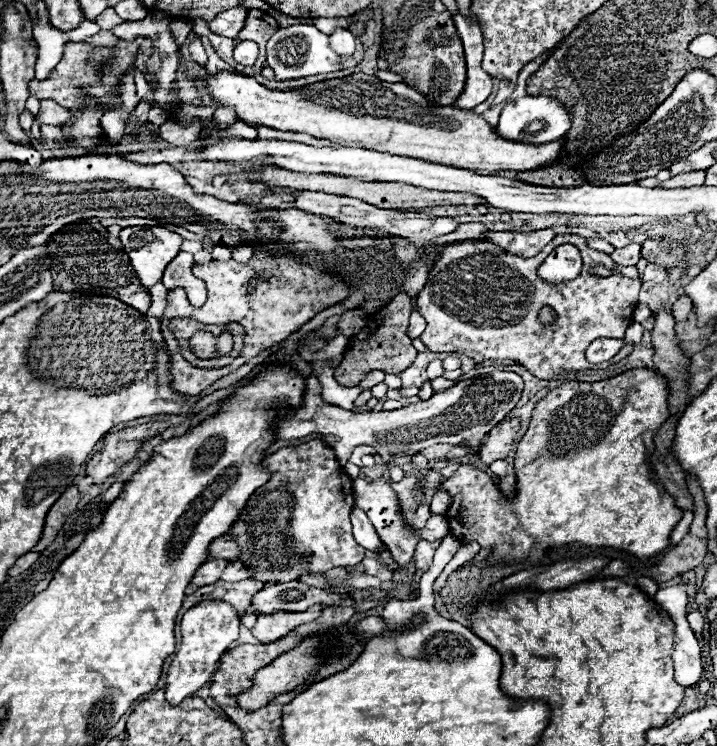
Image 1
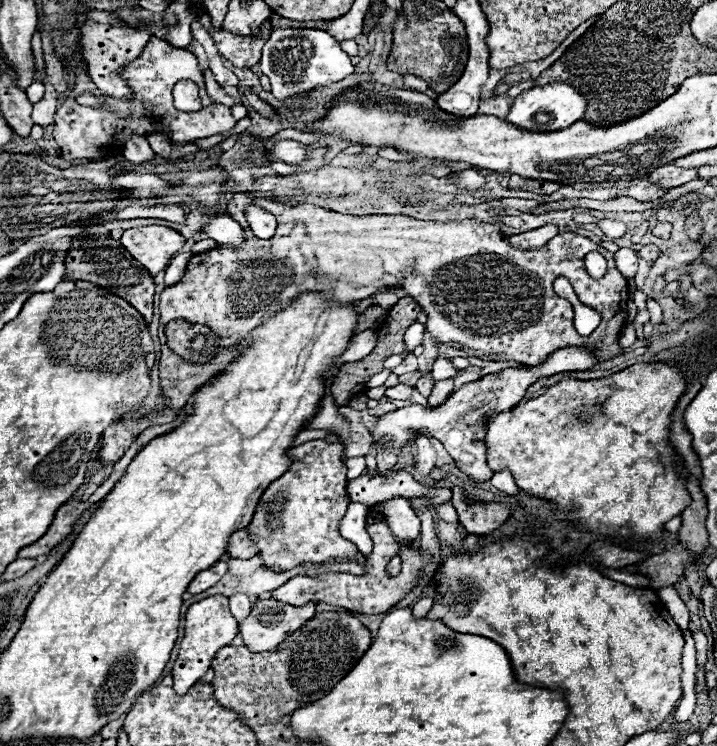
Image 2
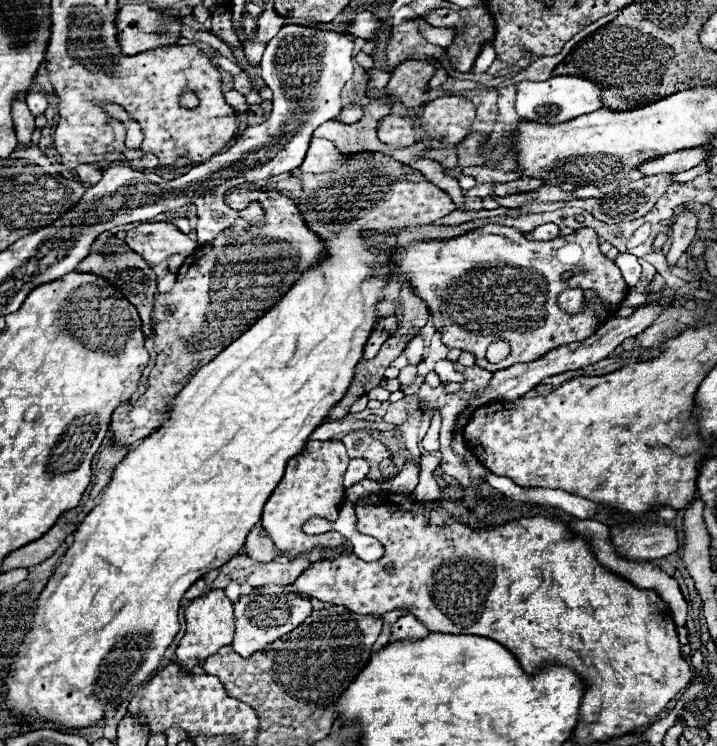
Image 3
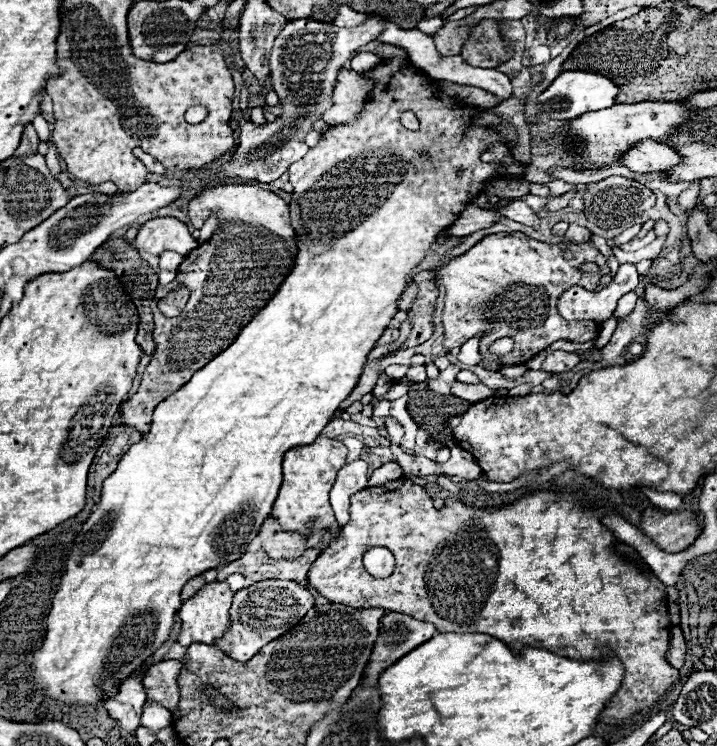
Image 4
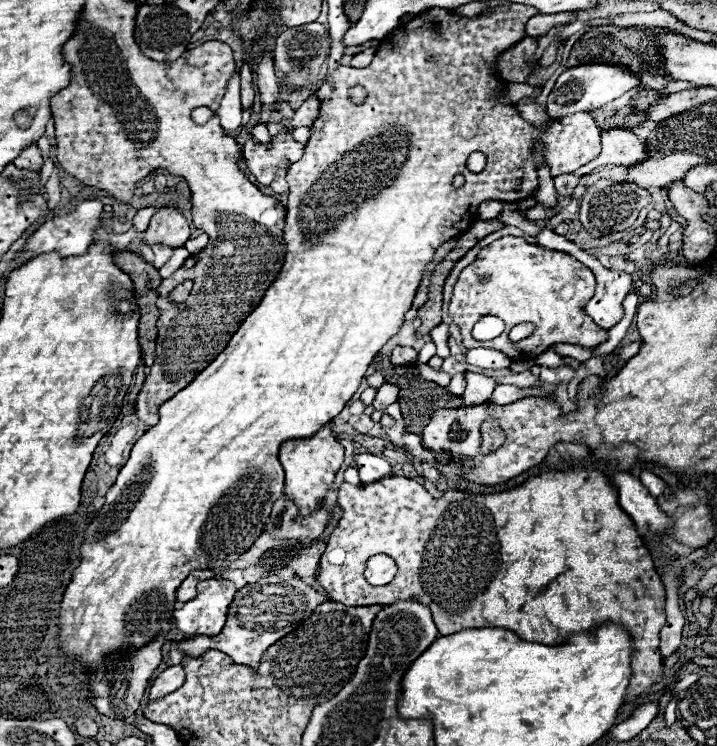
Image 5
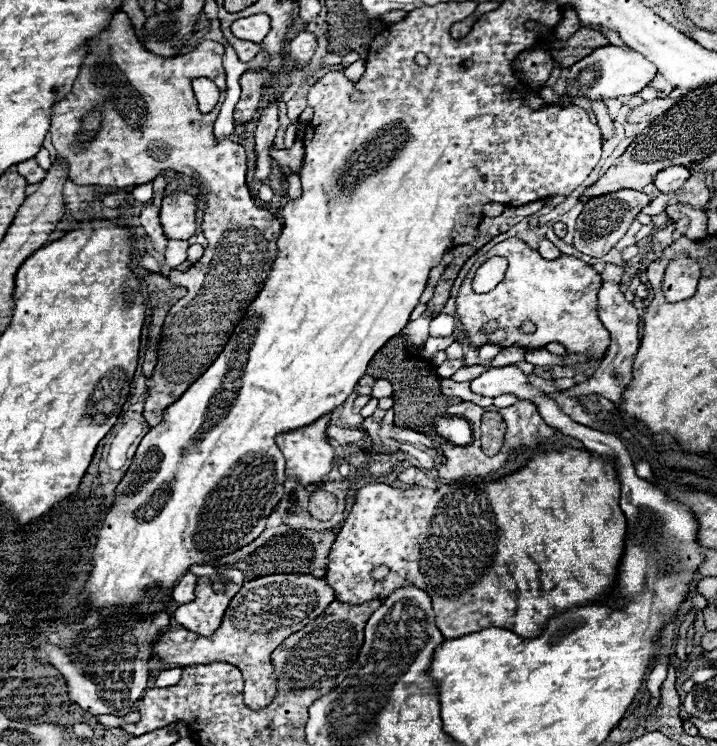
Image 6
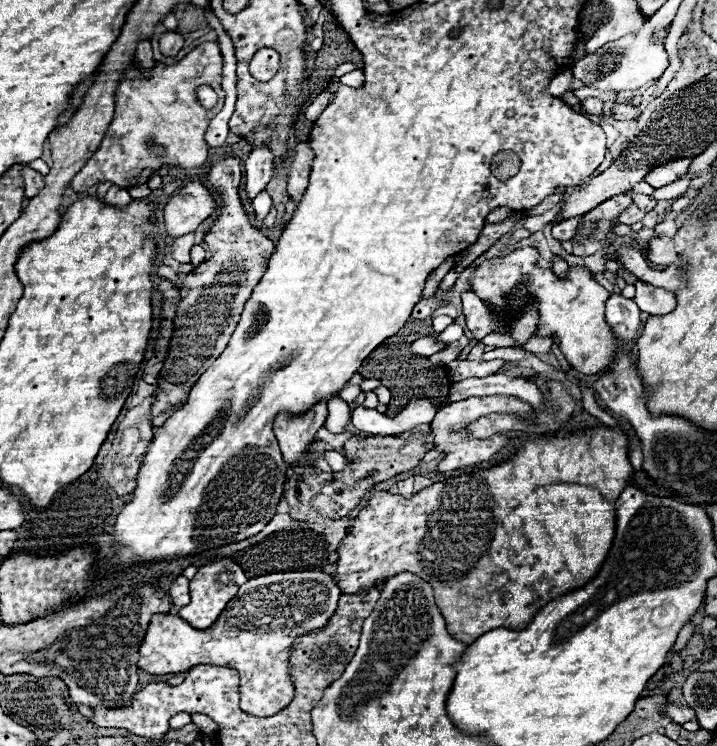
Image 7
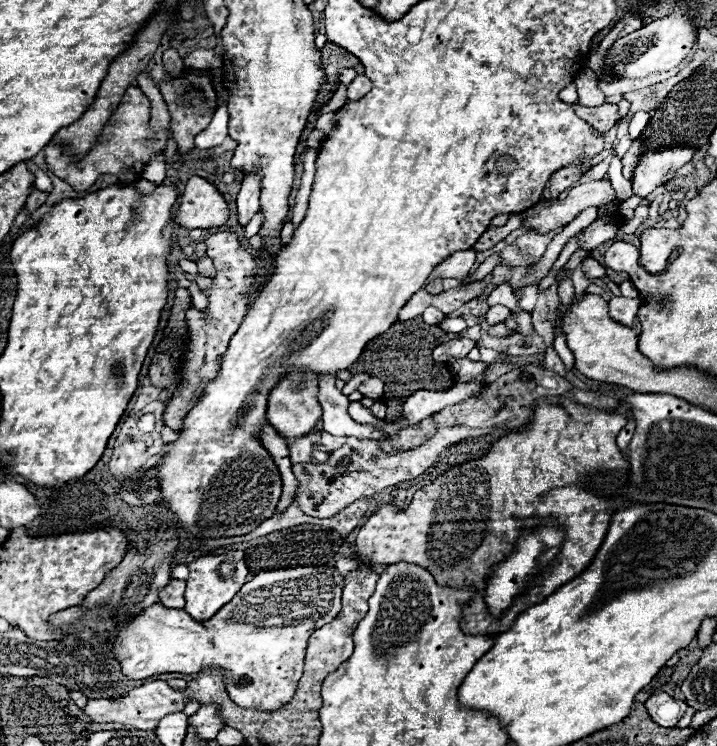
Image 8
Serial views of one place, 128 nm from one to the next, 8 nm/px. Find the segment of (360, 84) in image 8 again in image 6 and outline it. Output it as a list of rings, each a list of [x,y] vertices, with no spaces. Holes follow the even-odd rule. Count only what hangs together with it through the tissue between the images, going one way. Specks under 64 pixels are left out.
[[[360,58],[360,60],[356,60],[354,64],[350,64],[348,68],[344,68],[344,74],[346,74],[350,80],[352,80],[352,78],[358,80],[358,78],[364,74],[364,68],[366,68],[366,62]]]

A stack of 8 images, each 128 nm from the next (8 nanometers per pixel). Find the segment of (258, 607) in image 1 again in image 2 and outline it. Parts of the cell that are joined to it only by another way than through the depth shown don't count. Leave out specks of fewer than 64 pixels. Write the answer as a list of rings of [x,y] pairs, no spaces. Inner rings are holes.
[[[370,512],[366,530],[374,542],[372,554],[366,556],[366,562],[364,562],[366,576],[348,576],[348,574],[322,574],[318,578],[294,576],[286,584],[272,590],[272,598],[280,600],[280,602],[288,602],[290,606],[304,606],[304,602],[326,602],[326,604],[340,606],[340,608],[346,608],[350,612],[362,612],[362,614],[388,612],[394,604],[398,604],[414,588],[416,580],[420,578],[420,570],[428,562],[430,556],[424,554],[422,550],[412,548],[412,546],[400,546],[394,540],[384,518],[376,512]],[[396,554],[400,554],[400,558],[402,558],[402,570],[398,576],[390,576],[386,572],[386,566]]]

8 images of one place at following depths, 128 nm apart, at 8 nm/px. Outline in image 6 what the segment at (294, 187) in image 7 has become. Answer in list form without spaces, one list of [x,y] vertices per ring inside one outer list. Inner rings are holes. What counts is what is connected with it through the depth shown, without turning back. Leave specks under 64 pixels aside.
[[[296,140],[290,150],[275,150],[271,147],[270,156],[282,164],[284,172],[298,172],[304,158],[304,144]]]

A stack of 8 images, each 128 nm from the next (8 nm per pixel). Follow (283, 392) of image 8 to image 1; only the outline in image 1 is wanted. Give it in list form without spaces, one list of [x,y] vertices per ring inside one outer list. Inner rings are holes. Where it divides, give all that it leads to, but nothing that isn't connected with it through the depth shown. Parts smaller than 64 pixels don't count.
[[[312,440],[292,448],[280,448],[262,460],[262,468],[270,470],[270,480],[260,486],[246,502],[238,520],[230,526],[230,534],[236,534],[240,546],[238,560],[252,572],[252,580],[264,584],[278,584],[298,580],[302,574],[322,574],[332,568],[356,566],[362,562],[366,550],[352,538],[350,512],[354,506],[354,486],[338,464],[334,450],[322,440]]]

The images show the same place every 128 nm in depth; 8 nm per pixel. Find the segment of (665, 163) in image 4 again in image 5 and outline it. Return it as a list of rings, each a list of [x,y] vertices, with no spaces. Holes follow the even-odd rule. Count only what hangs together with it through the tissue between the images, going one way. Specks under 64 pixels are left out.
[[[606,130],[602,132],[602,154],[590,162],[592,170],[598,166],[614,164],[614,166],[636,166],[648,158],[648,146],[636,134],[628,130]]]

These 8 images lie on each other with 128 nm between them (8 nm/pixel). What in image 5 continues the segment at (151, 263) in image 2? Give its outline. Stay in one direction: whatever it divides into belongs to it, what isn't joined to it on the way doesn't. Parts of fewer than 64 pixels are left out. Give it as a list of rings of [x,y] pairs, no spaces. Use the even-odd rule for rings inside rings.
[[[160,208],[152,220],[148,230],[144,232],[144,242],[148,246],[164,244],[172,248],[182,248],[190,240],[190,224],[180,214],[180,208]]]

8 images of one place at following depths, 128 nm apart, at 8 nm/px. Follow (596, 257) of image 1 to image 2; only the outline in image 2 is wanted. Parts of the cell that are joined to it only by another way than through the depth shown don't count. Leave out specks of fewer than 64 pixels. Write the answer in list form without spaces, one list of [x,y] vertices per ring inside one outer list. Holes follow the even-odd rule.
[[[236,194],[228,202],[228,212],[244,228],[248,226],[244,218],[248,204],[256,204],[276,216],[276,234],[270,240],[260,240],[248,230],[248,242],[238,250],[218,246],[194,254],[184,278],[162,292],[158,330],[162,354],[158,366],[168,408],[150,416],[126,416],[104,430],[98,458],[102,466],[118,462],[146,428],[174,422],[186,400],[220,372],[198,370],[198,364],[186,362],[166,346],[164,326],[176,318],[208,324],[220,336],[218,348],[230,348],[306,292],[316,292],[332,302],[354,302],[398,284],[422,306],[428,316],[426,330],[438,344],[464,350],[482,360],[514,360],[524,366],[540,366],[552,352],[568,346],[592,348],[598,362],[608,362],[624,352],[618,336],[628,322],[628,280],[616,270],[612,252],[576,232],[558,234],[538,250],[518,250],[510,246],[496,226],[476,220],[422,222],[408,216],[360,218],[314,204],[286,206],[252,194]],[[592,250],[608,260],[608,272],[598,280],[590,278],[584,268],[584,256]],[[558,276],[568,278],[578,300],[602,316],[600,326],[590,336],[580,336],[574,330],[574,306],[554,294],[552,284]]]

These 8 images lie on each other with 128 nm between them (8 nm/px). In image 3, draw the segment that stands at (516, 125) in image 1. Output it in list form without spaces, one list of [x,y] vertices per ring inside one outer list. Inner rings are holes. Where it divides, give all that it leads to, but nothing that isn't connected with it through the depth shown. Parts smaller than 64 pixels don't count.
[[[554,76],[544,82],[518,82],[516,88],[516,112],[526,122],[558,124],[602,108],[600,86],[576,76]]]

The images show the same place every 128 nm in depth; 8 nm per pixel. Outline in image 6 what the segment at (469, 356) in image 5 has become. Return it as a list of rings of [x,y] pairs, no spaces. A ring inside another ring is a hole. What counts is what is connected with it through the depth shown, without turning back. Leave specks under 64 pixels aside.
[[[494,344],[480,346],[480,348],[478,348],[478,358],[480,358],[482,362],[490,362],[490,360],[496,358],[496,354],[498,354],[500,350],[502,350],[502,348],[500,348],[500,346],[494,346]]]

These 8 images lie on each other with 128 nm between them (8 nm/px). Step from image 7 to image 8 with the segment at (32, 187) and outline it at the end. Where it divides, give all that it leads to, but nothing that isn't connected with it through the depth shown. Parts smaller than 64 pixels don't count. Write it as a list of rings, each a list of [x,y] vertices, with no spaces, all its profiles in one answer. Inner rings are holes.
[[[34,188],[34,190],[30,192],[30,196],[28,196],[24,208],[26,208],[28,212],[34,212],[36,208],[40,208],[40,206],[46,202],[46,198],[48,198],[48,192],[40,192],[40,190]]]

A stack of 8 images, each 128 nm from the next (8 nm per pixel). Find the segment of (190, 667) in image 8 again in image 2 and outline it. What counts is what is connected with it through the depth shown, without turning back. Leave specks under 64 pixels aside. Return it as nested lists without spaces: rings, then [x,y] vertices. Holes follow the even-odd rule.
[[[258,598],[250,616],[240,624],[242,638],[252,652],[274,650],[288,632],[292,634],[304,622],[314,618],[316,604],[308,602],[306,606],[288,606],[272,598]]]

